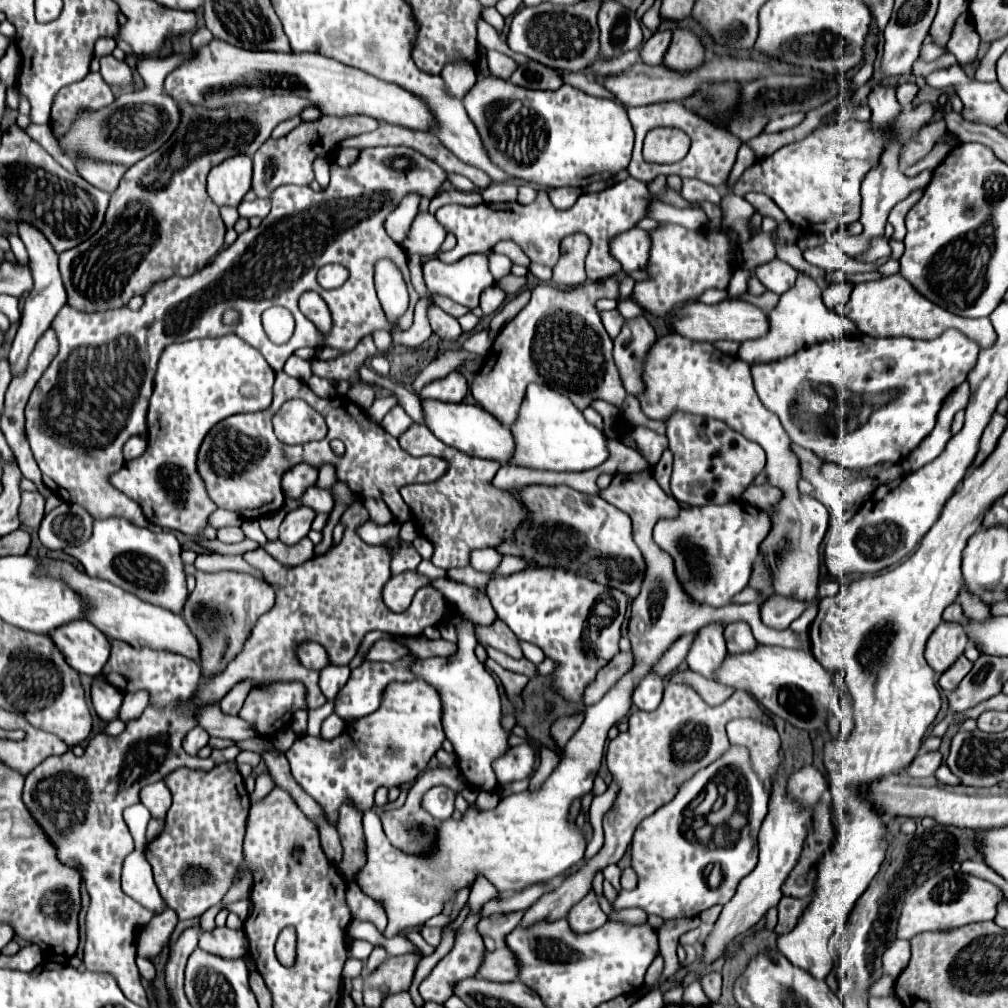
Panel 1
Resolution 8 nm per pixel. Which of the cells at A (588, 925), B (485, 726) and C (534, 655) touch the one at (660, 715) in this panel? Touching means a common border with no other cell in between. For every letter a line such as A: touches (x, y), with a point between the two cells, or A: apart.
A: touches (577, 903)
B: apart
C: apart

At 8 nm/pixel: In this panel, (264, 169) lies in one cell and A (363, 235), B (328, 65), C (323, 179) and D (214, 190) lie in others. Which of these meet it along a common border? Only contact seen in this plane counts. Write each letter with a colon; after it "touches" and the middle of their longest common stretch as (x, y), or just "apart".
A: touches (287, 184)
B: touches (353, 114)
C: touches (315, 163)
D: touches (252, 172)

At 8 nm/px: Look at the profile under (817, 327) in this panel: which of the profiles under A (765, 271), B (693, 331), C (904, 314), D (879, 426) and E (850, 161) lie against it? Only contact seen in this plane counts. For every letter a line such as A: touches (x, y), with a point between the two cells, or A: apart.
A: touches (791, 287)
B: touches (764, 335)
C: touches (849, 319)
D: touches (805, 347)
E: apart

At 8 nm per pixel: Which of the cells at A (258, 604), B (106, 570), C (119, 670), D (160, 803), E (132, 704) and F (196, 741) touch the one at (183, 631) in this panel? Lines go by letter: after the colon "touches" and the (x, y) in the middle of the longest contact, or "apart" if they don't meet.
A: touches (193, 633)
B: touches (131, 593)
C: touches (155, 650)
D: apart
E: apart
F: apart

